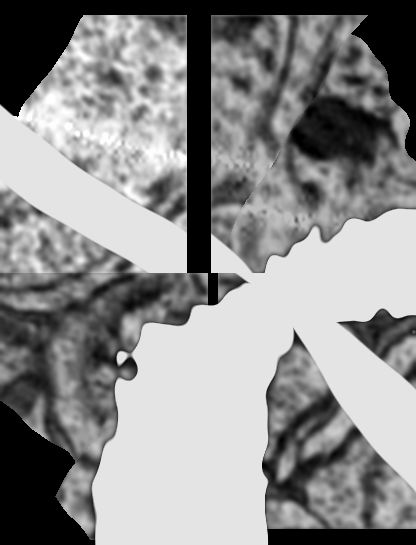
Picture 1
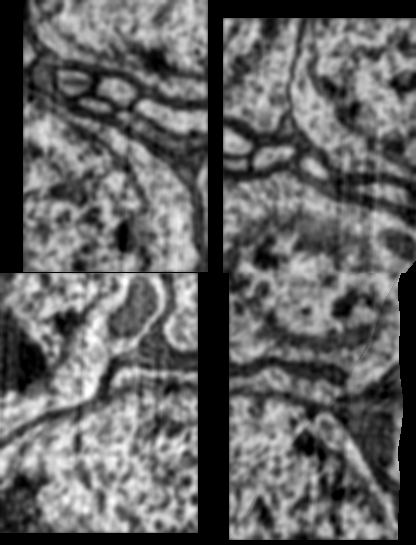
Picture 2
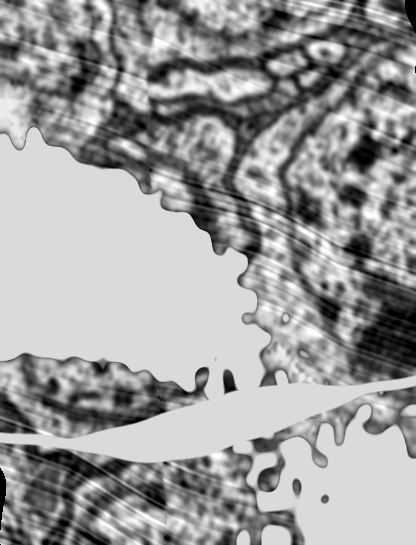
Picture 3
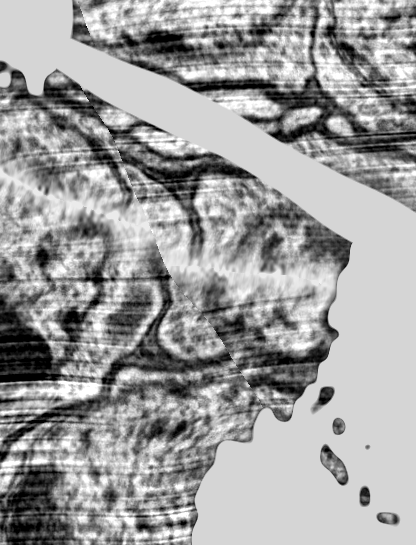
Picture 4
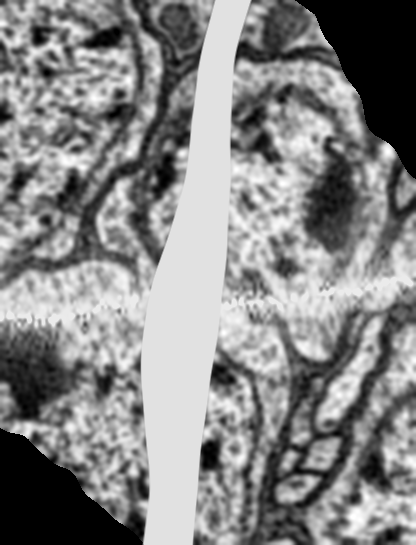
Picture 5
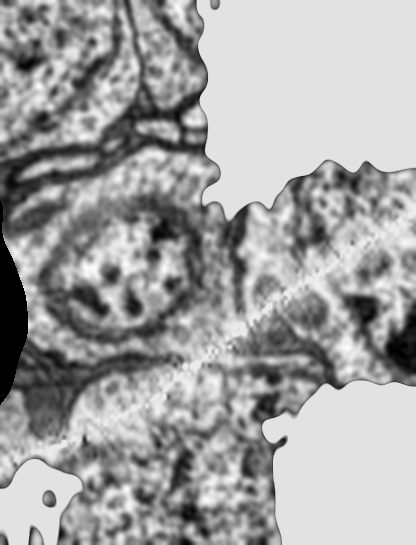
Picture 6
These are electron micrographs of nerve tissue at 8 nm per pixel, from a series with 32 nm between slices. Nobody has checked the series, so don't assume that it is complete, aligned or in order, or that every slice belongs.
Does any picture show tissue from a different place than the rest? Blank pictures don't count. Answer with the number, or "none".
none

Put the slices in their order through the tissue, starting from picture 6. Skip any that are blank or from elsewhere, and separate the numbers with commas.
6, 2, 4, 1, 5, 3

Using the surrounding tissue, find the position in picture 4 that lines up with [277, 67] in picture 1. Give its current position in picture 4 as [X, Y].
[54, 422]

